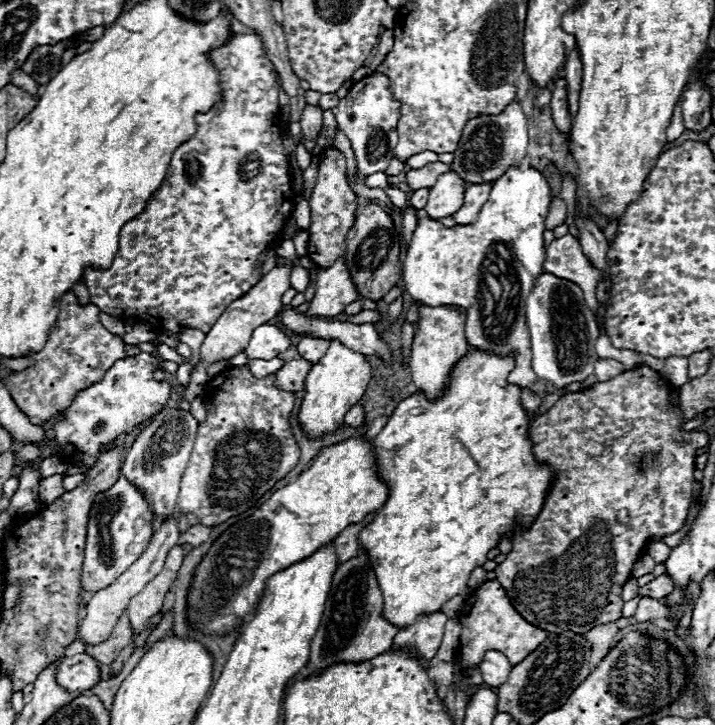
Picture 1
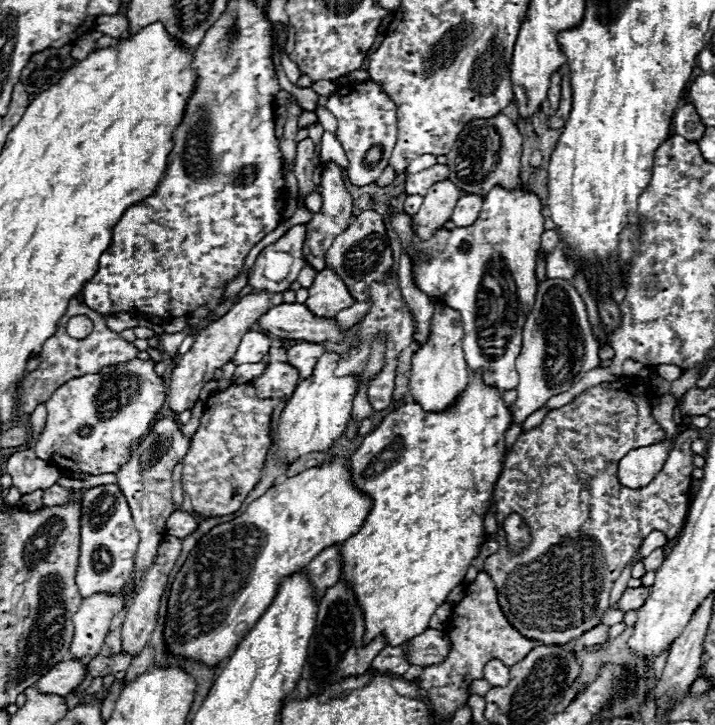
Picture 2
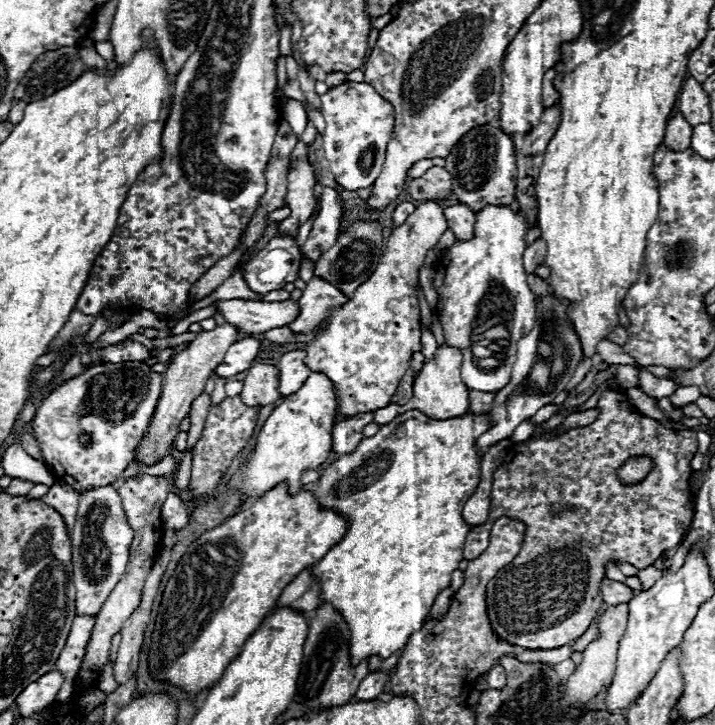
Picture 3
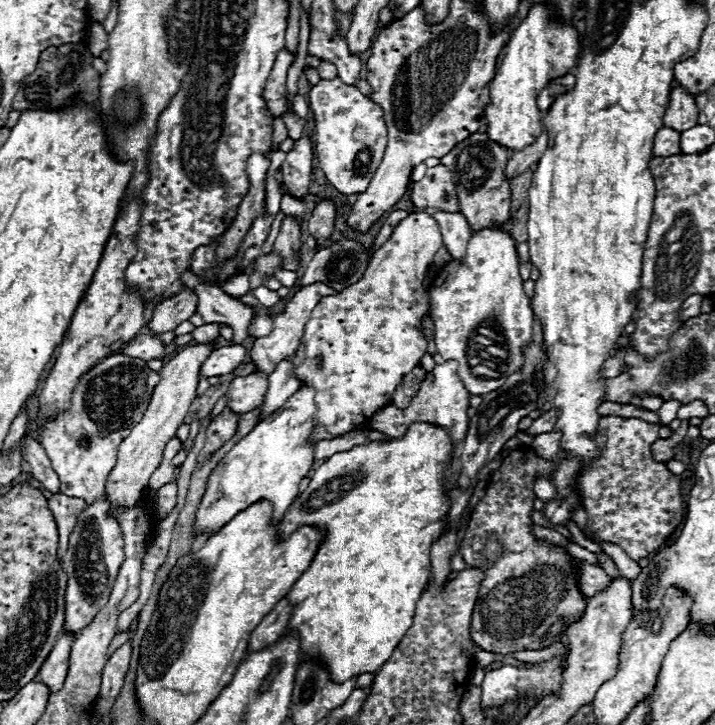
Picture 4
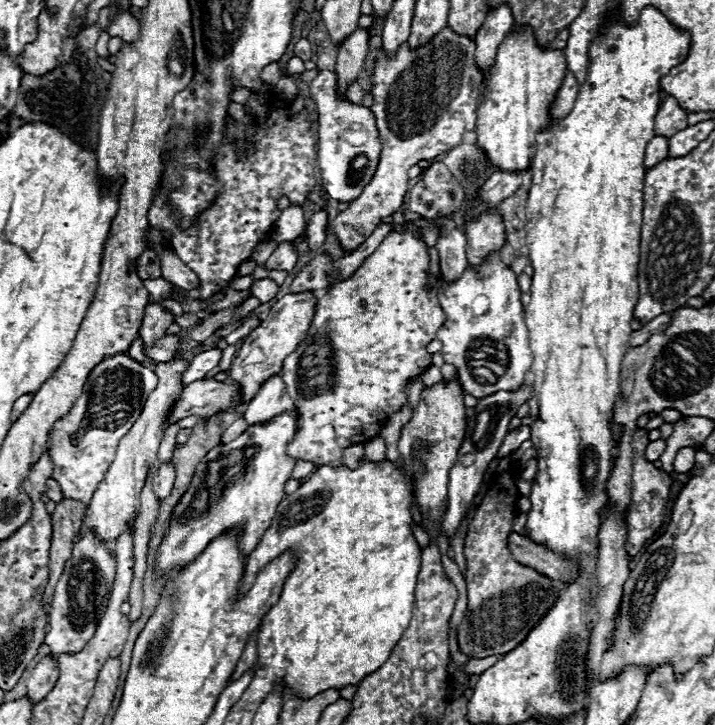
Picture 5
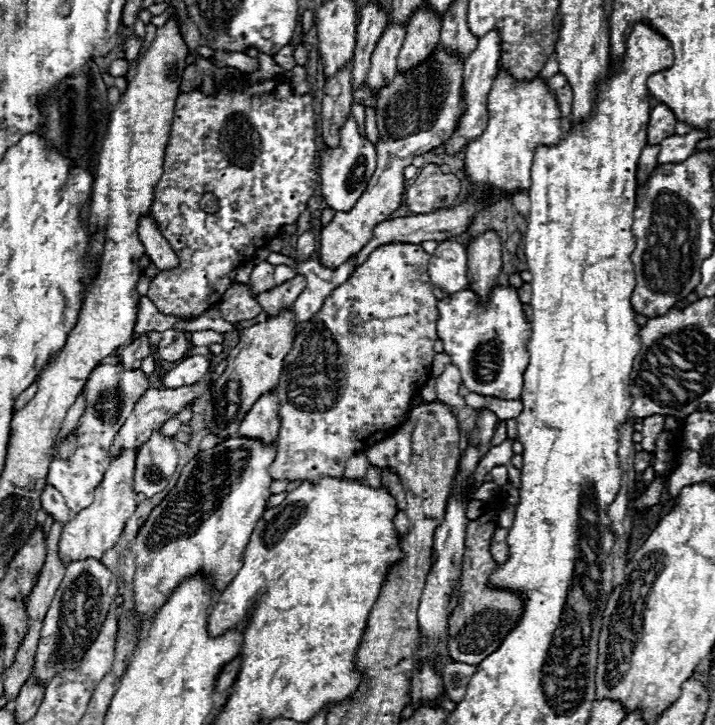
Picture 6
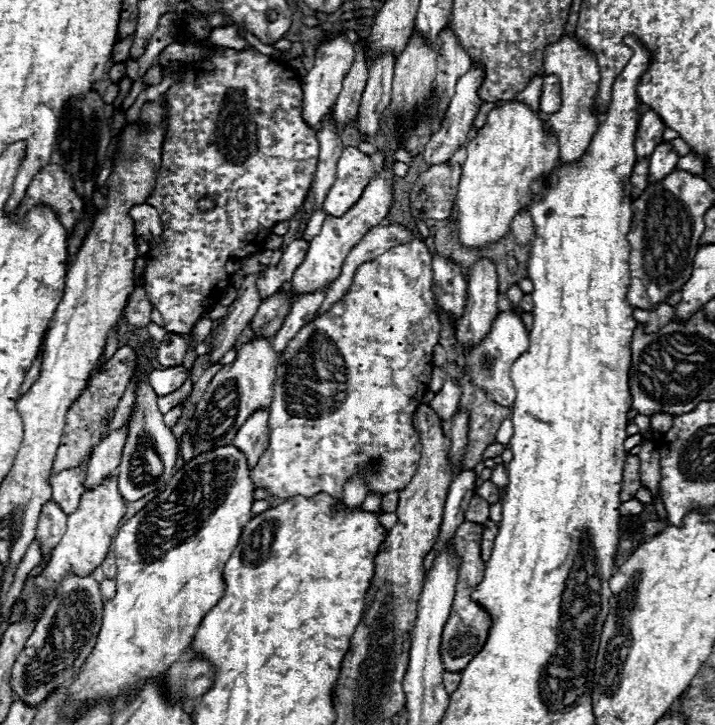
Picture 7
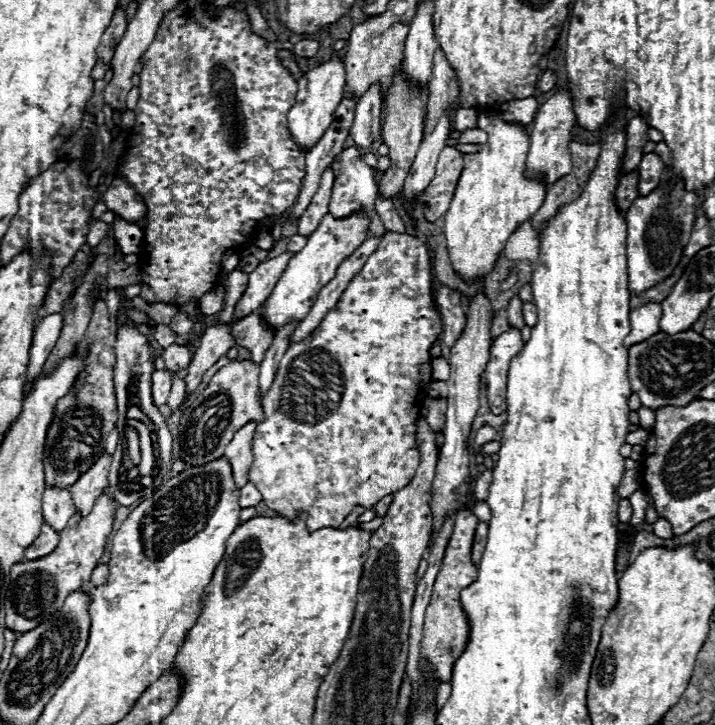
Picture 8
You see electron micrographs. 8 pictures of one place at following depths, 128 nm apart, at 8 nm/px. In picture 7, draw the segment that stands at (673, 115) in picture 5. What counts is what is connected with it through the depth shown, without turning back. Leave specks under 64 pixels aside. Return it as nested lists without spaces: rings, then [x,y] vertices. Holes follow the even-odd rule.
[[[648,110],[646,114],[640,116],[636,140],[634,140],[636,160],[648,158],[652,154],[652,150],[662,142],[662,130],[664,130],[664,124],[658,118],[658,114],[654,114],[652,110]]]

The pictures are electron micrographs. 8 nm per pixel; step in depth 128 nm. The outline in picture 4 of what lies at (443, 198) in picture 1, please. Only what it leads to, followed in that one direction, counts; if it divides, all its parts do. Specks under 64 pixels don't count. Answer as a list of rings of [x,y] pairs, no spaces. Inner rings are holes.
[[[410,212],[370,258],[364,276],[352,286],[324,296],[314,308],[300,348],[292,356],[300,386],[316,390],[312,444],[370,426],[370,418],[390,406],[402,378],[420,364],[428,344],[422,318],[430,316],[424,278],[440,244],[442,236],[432,216]]]

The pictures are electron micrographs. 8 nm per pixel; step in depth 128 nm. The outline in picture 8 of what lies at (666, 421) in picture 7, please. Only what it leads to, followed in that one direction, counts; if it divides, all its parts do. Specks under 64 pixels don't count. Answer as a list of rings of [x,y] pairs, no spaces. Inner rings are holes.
[[[640,406],[640,408],[638,408],[638,418],[640,418],[640,426],[642,426],[642,428],[650,430],[650,428],[654,426],[654,412],[652,412],[650,408]]]

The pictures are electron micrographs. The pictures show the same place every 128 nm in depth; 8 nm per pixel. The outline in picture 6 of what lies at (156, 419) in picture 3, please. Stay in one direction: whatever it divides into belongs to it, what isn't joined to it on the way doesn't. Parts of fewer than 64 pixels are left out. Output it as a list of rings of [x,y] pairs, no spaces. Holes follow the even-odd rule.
[[[136,448],[114,458],[104,472],[102,482],[94,490],[94,502],[80,512],[76,512],[68,524],[64,524],[60,544],[58,544],[58,558],[68,564],[72,560],[100,560],[120,538],[122,528],[126,520],[136,510],[136,494],[132,490],[132,478],[134,478],[134,460],[136,460]]]

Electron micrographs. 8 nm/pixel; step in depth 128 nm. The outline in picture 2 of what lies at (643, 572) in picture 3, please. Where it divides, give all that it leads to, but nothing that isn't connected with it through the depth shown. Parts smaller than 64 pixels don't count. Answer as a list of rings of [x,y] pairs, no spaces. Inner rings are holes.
[[[656,548],[650,556],[646,556],[646,558],[642,560],[642,564],[644,564],[646,572],[656,572],[656,570],[660,568],[662,560],[664,560],[664,552],[662,552],[662,548]]]

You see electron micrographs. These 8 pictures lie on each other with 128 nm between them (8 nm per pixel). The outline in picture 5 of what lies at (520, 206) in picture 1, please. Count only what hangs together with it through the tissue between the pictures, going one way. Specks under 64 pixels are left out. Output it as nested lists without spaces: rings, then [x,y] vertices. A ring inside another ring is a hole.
[[[492,254],[486,264],[478,268],[468,268],[460,280],[452,284],[436,284],[438,302],[446,314],[446,322],[438,330],[436,338],[442,342],[442,358],[448,364],[454,364],[460,374],[462,390],[474,398],[484,398],[494,392],[518,390],[532,364],[530,348],[528,348],[528,328],[524,322],[524,308],[520,302],[520,288],[516,282],[516,274],[502,264],[500,254]],[[482,340],[480,350],[490,348],[492,356],[502,356],[502,366],[506,372],[496,380],[496,384],[478,384],[468,368],[468,356],[474,342]]]

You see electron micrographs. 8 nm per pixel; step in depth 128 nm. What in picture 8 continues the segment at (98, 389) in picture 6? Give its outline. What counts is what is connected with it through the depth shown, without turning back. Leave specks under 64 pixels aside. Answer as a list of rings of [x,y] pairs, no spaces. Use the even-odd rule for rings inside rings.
[[[46,488],[42,496],[42,518],[44,524],[52,526],[56,532],[60,532],[70,516],[74,514],[74,504],[70,498],[68,488],[58,490],[58,488]]]

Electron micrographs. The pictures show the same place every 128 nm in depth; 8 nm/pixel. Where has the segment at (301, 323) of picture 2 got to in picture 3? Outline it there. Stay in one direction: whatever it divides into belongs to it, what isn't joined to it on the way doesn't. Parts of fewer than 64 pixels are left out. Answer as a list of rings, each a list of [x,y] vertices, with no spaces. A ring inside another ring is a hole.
[[[234,298],[234,300],[216,300],[214,304],[216,304],[216,312],[220,312],[228,324],[234,324],[244,334],[260,334],[276,326],[286,326],[290,320],[298,316],[298,304],[292,298],[284,302],[256,302],[256,300]]]

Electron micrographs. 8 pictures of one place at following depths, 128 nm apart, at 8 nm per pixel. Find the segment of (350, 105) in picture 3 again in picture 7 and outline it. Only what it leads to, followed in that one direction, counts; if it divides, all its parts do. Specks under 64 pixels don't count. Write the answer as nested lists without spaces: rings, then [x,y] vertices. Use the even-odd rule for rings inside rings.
[[[348,146],[338,160],[336,180],[322,204],[326,214],[342,216],[346,210],[350,210],[350,206],[358,202],[364,188],[370,184],[372,176],[374,168],[370,156]]]

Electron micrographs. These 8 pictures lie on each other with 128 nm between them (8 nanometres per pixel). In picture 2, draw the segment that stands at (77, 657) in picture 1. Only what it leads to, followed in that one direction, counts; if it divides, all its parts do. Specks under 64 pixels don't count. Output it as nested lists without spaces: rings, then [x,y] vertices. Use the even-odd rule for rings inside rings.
[[[64,660],[58,662],[54,668],[50,668],[50,672],[36,682],[36,688],[42,694],[66,696],[82,682],[84,674],[86,674],[86,664],[78,660]]]

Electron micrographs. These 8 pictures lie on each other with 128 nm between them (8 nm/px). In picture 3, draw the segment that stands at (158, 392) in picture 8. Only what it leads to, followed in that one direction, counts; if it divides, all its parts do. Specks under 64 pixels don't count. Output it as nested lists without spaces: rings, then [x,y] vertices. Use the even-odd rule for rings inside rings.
[[[246,336],[242,340],[234,342],[226,350],[224,360],[214,368],[214,374],[220,378],[232,378],[232,376],[248,370],[252,360],[258,356],[258,352],[260,352],[260,342]]]

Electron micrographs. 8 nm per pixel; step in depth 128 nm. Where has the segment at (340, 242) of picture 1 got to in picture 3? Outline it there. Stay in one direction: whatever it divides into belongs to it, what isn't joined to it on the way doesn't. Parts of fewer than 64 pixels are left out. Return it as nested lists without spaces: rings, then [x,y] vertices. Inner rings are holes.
[[[324,188],[318,216],[304,244],[304,258],[316,262],[322,252],[334,246],[340,232],[340,220],[342,220],[342,198],[334,188]]]

